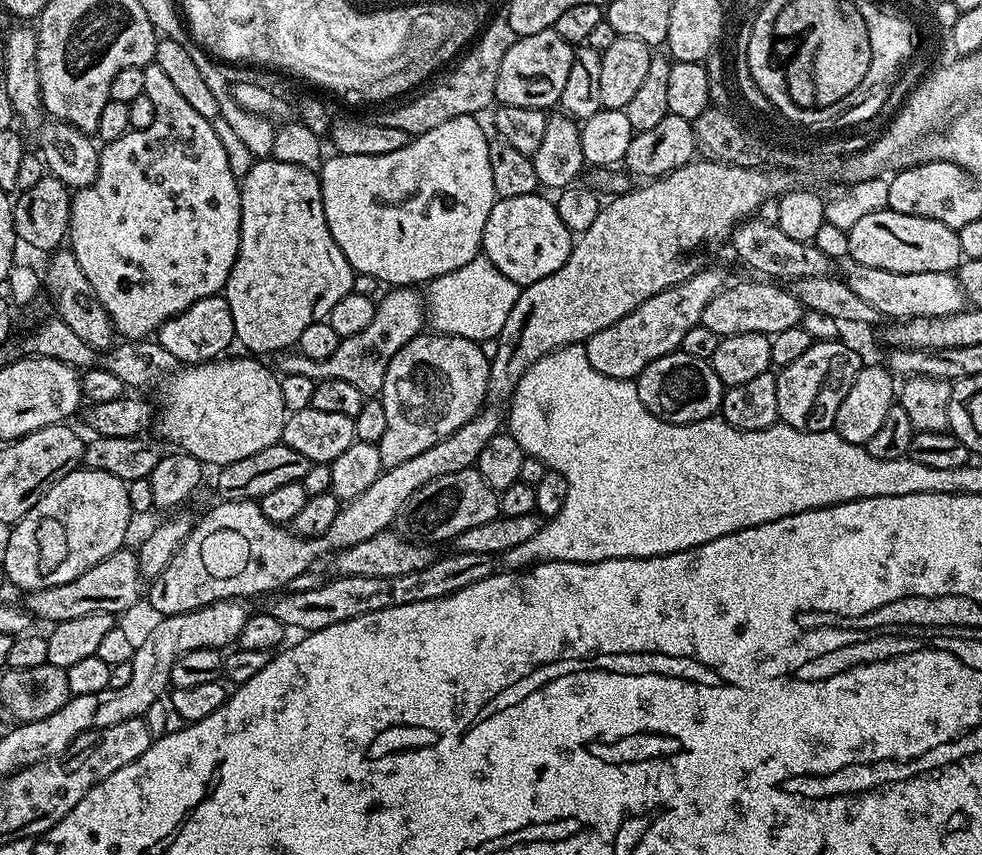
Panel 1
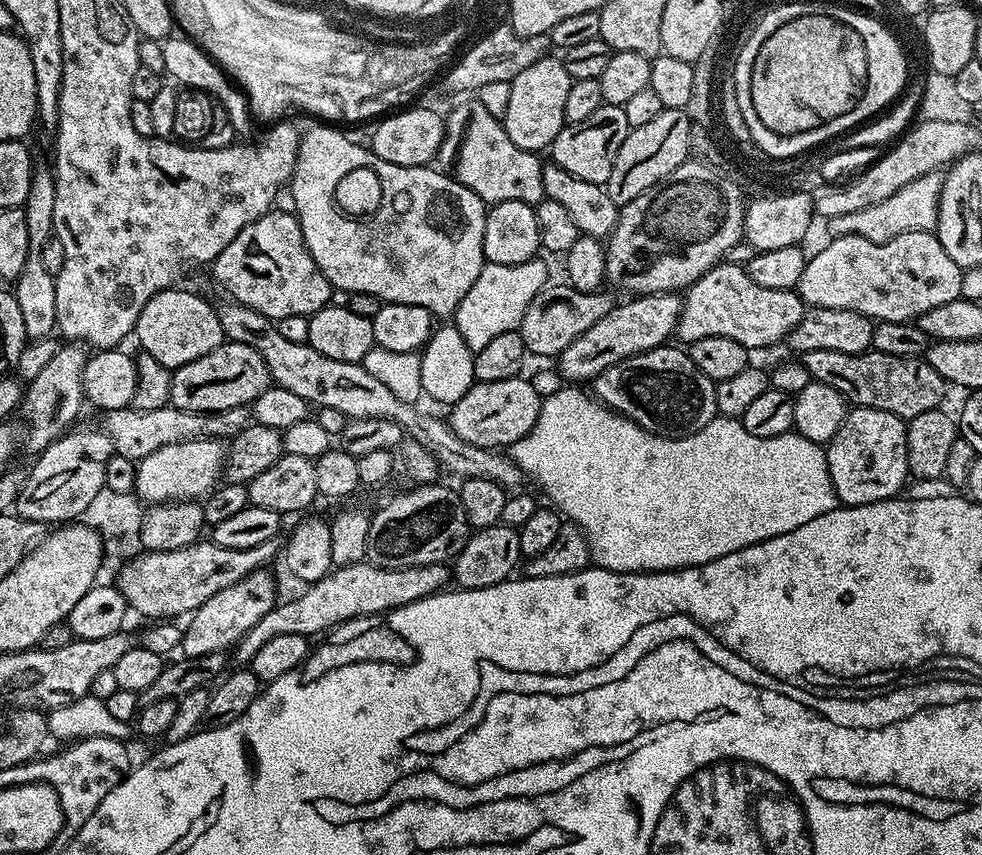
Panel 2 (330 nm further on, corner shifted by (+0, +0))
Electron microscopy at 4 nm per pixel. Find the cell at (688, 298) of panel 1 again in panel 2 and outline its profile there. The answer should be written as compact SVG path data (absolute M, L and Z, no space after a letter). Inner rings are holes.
M731 262L714 265L688 285L682 296L675 339L691 342L698 338L734 338L743 348L768 348L783 341L804 317L806 305L791 288L766 290L750 278L747 267Z

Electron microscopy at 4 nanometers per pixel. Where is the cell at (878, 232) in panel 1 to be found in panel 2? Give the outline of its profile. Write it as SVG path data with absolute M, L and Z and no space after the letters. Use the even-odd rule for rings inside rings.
M907 232L898 234L890 242L875 244L870 238L861 236L833 236L825 248L809 255L804 262L802 278L794 291L800 295L805 305L830 310L854 310L863 316L869 316L873 322L902 322L907 324L916 317L942 306L945 302L961 299L962 269L942 250L942 242L932 232Z

